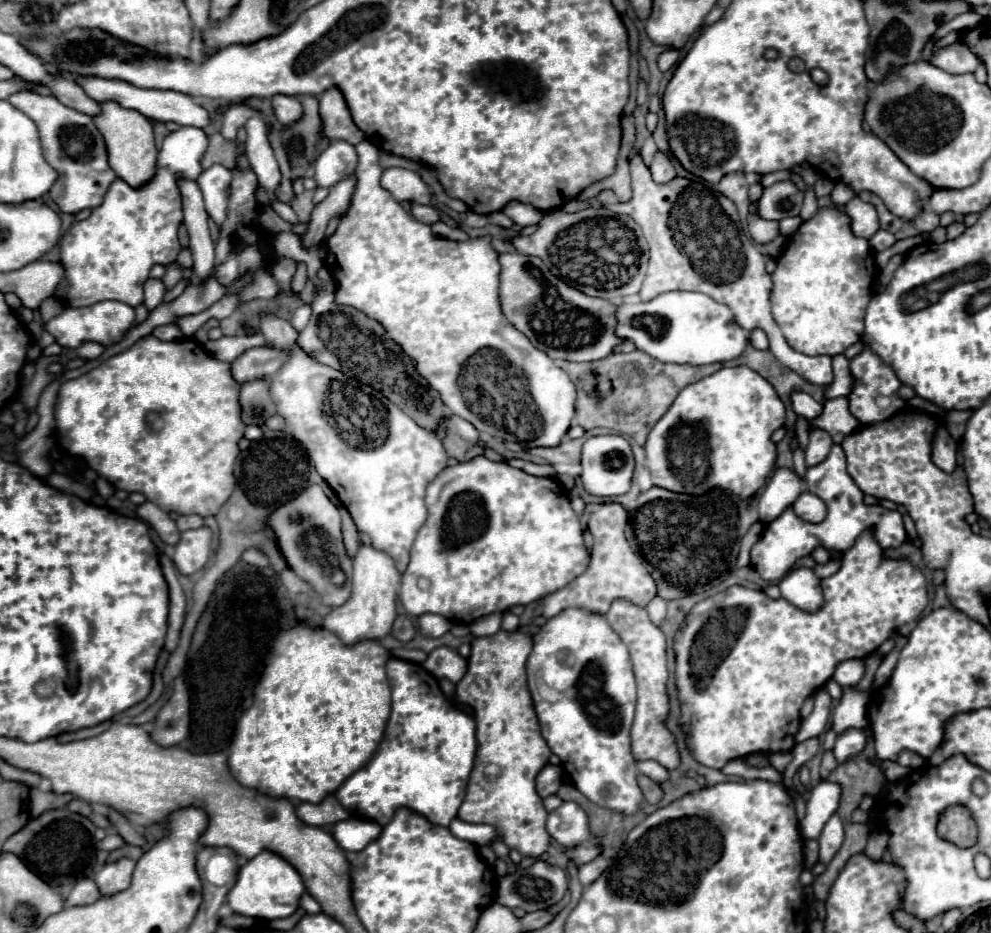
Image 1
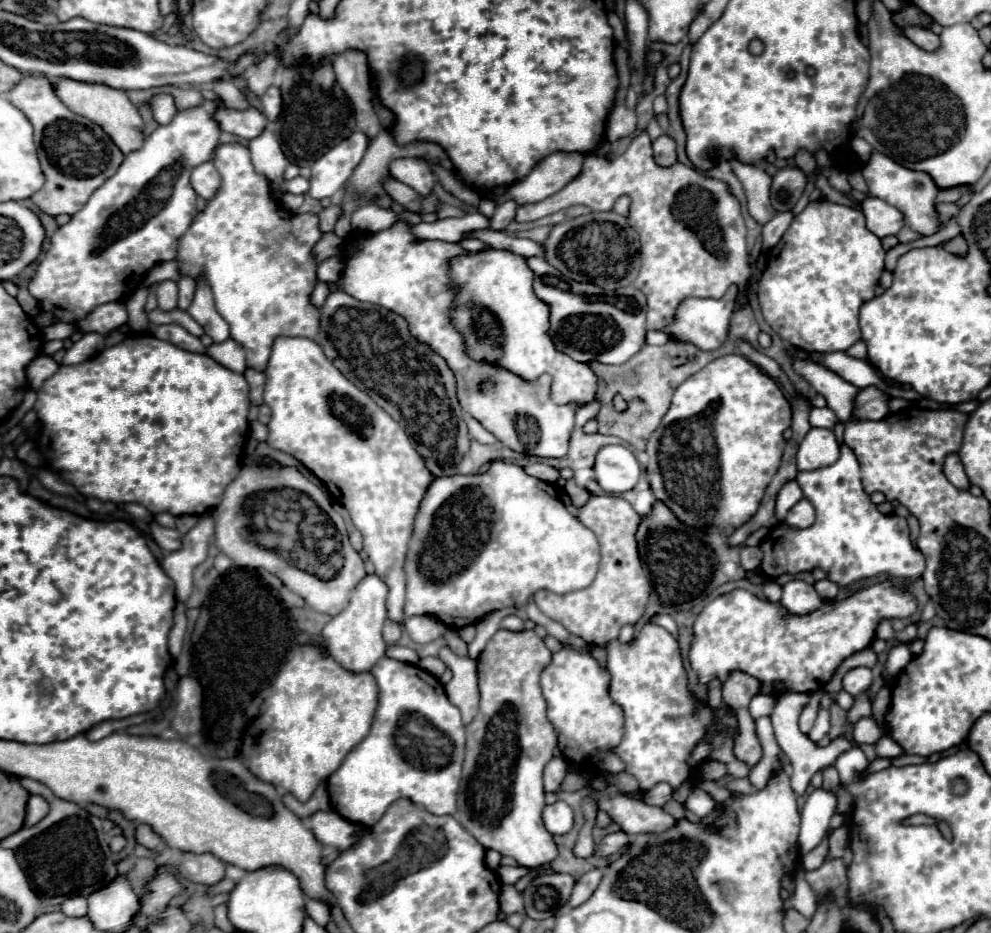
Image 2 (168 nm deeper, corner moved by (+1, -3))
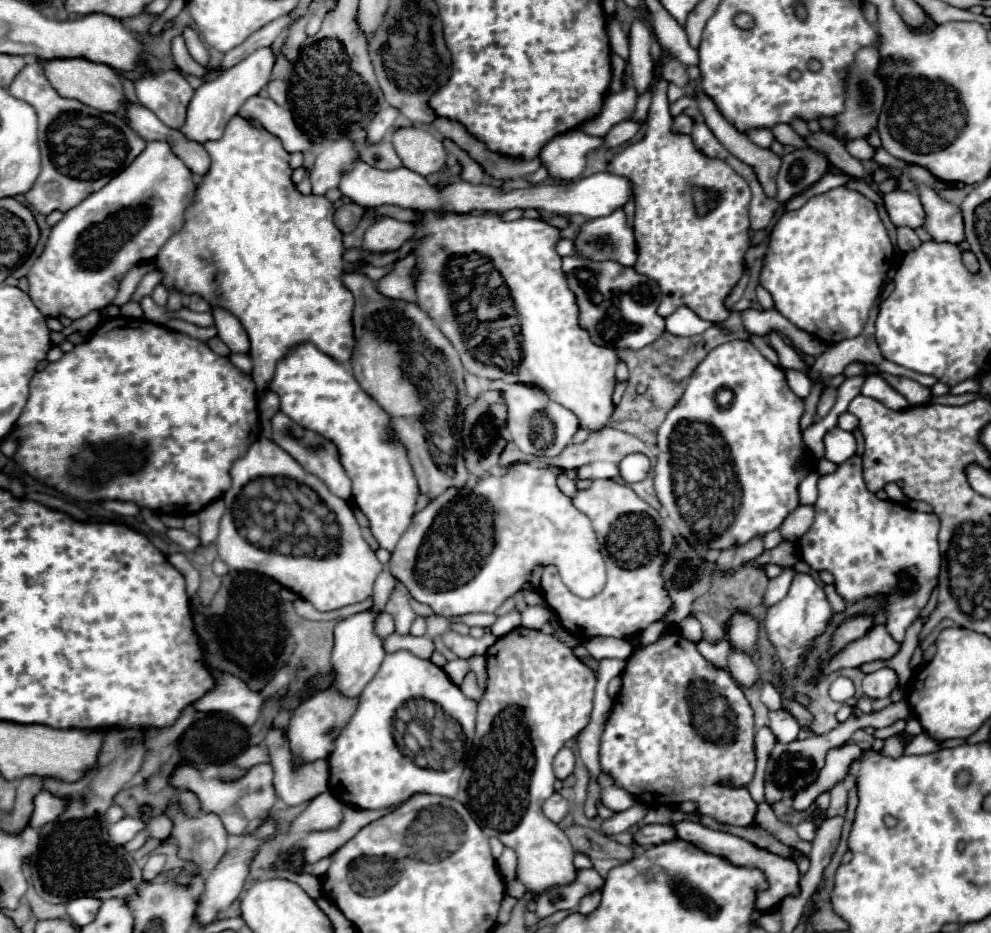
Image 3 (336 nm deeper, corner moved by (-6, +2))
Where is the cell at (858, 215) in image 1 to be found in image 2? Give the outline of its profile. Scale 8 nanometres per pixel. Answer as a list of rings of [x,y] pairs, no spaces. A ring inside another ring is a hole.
[[[866,197],[862,201],[862,211],[866,217],[866,227],[878,237],[896,235],[906,223],[904,215],[896,207],[878,197]]]

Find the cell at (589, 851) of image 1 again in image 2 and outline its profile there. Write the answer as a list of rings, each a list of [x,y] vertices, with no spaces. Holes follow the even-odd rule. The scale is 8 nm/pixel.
[[[616,831],[616,833],[610,833],[602,839],[602,843],[598,845],[596,853],[602,855],[602,857],[608,857],[612,853],[618,853],[622,847],[626,847],[630,843],[630,835],[626,831]]]

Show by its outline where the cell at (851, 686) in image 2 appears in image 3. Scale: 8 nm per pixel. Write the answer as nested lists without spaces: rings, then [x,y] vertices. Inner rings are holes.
[[[881,668],[873,674],[867,674],[861,682],[863,694],[869,698],[885,698],[893,692],[895,686],[897,686],[897,676],[889,668]]]

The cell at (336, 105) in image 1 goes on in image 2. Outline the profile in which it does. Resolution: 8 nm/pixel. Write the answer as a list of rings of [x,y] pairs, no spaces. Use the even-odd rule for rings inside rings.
[[[348,49],[344,53],[338,53],[334,59],[334,71],[336,71],[336,81],[344,87],[346,95],[352,99],[352,105],[356,109],[358,129],[362,129],[372,139],[382,129],[382,123],[372,107],[366,53],[358,49]]]

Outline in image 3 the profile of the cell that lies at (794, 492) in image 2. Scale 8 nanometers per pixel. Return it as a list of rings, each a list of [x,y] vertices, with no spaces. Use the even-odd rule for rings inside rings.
[[[809,472],[803,478],[803,482],[797,486],[801,504],[815,504],[815,500],[817,500],[817,478],[819,478],[817,472]]]

